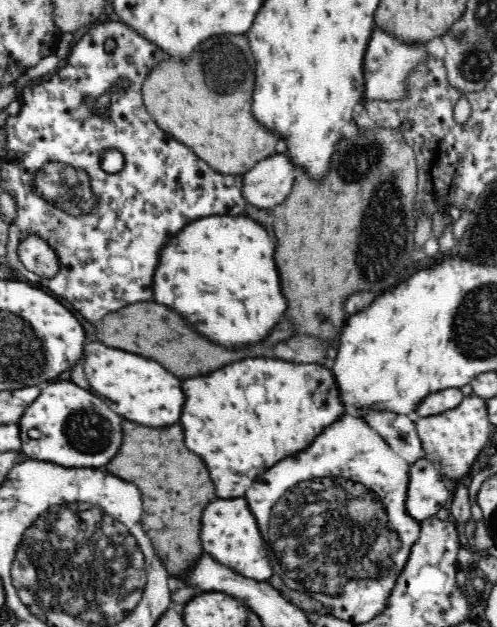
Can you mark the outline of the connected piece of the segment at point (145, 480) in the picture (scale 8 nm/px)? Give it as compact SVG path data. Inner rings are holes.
M124 421L122 431L122 447L106 469L140 487L144 499L141 521L144 529L161 557L168 577L180 577L180 573L185 573L188 565L202 555L202 543L198 537L200 517L204 507L216 499L214 483L202 459L184 447L184 433L180 425L152 429Z

